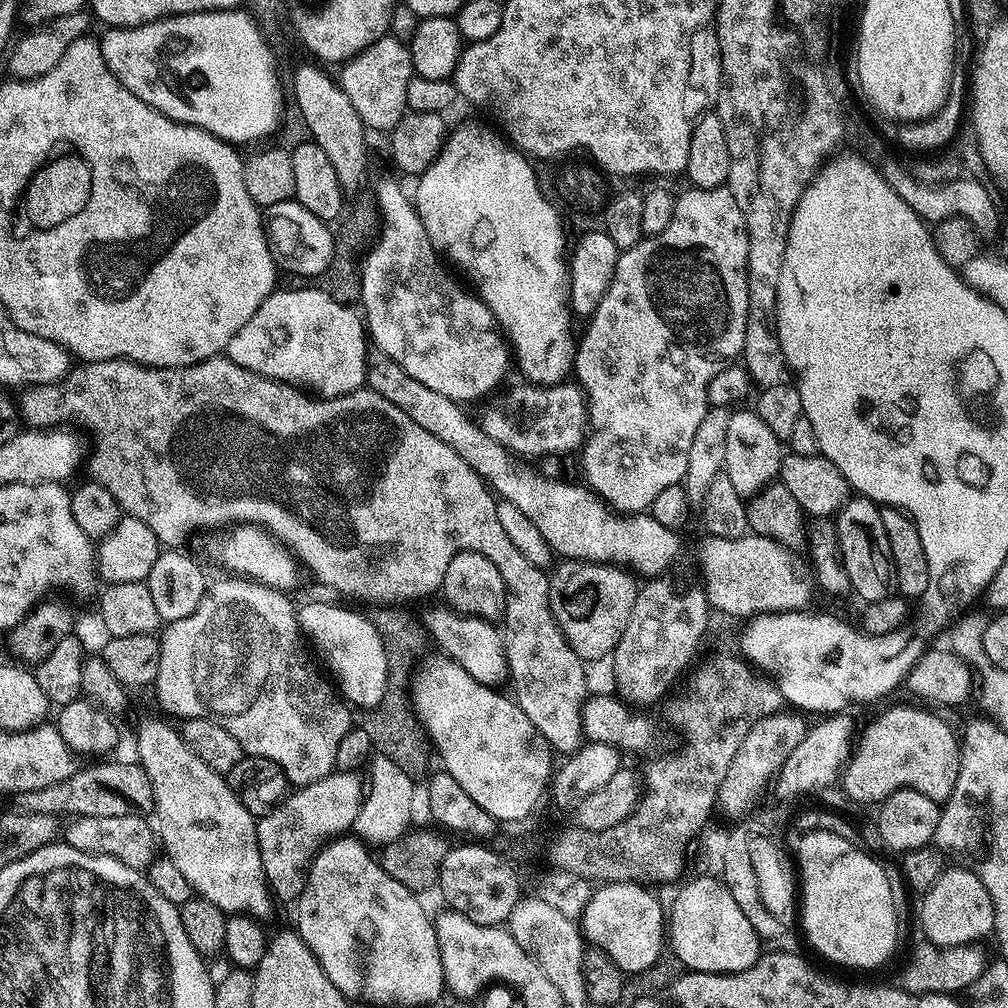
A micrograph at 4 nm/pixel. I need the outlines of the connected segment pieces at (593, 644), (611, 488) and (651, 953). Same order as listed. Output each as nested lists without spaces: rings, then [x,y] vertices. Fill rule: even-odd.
[[[565,559],[558,564],[555,565],[556,573],[553,571],[548,581],[550,610],[556,619],[557,627],[568,645],[580,655],[581,660],[591,662],[600,660],[603,656],[604,659],[611,657],[618,646],[618,638],[622,638],[622,630],[626,630],[626,622],[630,622],[630,610],[634,610],[634,598],[638,591],[637,581],[623,567],[614,564],[572,559]]]
[[[727,186],[722,188],[693,188],[689,187],[688,192],[679,193],[676,196],[676,205],[674,206],[674,214],[670,218],[670,226],[666,226],[666,230],[662,230],[657,236],[644,236],[636,243],[633,248],[623,249],[619,253],[616,262],[616,275],[612,277],[610,286],[606,290],[606,294],[602,297],[599,304],[596,305],[596,311],[592,313],[590,319],[587,321],[588,329],[585,330],[584,336],[579,337],[576,345],[576,359],[574,361],[574,376],[581,388],[584,389],[585,395],[588,397],[588,414],[590,417],[590,424],[594,431],[585,439],[582,449],[584,455],[584,472],[588,475],[586,484],[593,492],[601,496],[611,507],[621,510],[626,514],[633,512],[647,513],[651,509],[654,498],[658,498],[661,490],[666,490],[666,486],[674,486],[681,483],[686,474],[686,466],[690,458],[690,442],[694,442],[694,433],[698,431],[698,425],[702,422],[702,418],[706,416],[710,407],[708,399],[708,383],[713,376],[720,371],[721,367],[727,365],[729,362],[741,355],[744,350],[744,339],[746,338],[746,314],[748,313],[748,231],[744,225],[742,218],[742,210],[738,210],[738,202],[734,202],[734,194],[730,194]],[[698,210],[706,210],[710,214],[718,212],[722,214],[732,214],[728,216],[728,222],[722,220],[722,224],[710,224],[710,226],[722,226],[720,232],[714,230],[714,246],[710,246],[716,256],[718,256],[718,268],[722,270],[722,274],[726,274],[728,278],[728,300],[726,302],[712,302],[712,296],[700,296],[700,292],[696,292],[696,296],[684,294],[680,300],[678,296],[670,290],[674,290],[672,282],[674,278],[670,276],[666,282],[658,280],[658,254],[660,248],[664,248],[664,244],[680,244],[682,234],[690,232],[692,228],[686,226],[694,226],[688,224],[688,220],[684,220],[686,216],[692,216],[690,212],[698,212]]]
[[[604,882],[593,891],[592,897],[584,904],[582,915],[578,920],[582,935],[593,948],[601,948],[613,962],[620,967],[621,972],[644,972],[656,964],[660,951],[666,948],[666,908],[657,898],[655,891],[642,884],[614,884]]]

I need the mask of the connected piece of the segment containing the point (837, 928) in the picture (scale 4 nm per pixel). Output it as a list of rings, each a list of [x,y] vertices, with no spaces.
[[[814,829],[812,832],[803,833],[799,837],[801,840],[796,844],[796,856],[794,852],[794,864],[798,869],[798,896],[802,903],[798,908],[798,916],[804,920],[804,936],[812,943],[812,948],[820,956],[825,956],[832,964],[841,964],[844,968],[876,968],[879,964],[884,964],[892,956],[892,951],[896,948],[896,923],[898,917],[894,910],[894,898],[890,890],[890,882],[884,873],[884,865],[878,859],[875,860],[868,852],[863,852],[860,844],[851,844],[846,842],[846,838],[842,838],[838,834],[830,834],[826,830]]]

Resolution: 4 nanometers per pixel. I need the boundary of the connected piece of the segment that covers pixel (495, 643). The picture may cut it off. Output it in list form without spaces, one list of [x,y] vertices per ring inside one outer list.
[[[441,606],[426,617],[427,635],[434,641],[443,655],[456,660],[479,684],[500,686],[509,679],[508,659],[504,653],[504,633],[493,621],[479,620],[477,616],[462,616],[455,610]]]

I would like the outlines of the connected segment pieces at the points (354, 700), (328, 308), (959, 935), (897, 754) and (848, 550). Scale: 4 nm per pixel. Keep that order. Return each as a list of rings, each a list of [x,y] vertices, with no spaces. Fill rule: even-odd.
[[[312,600],[309,604],[299,605],[296,617],[301,633],[310,641],[314,652],[316,647],[315,655],[322,664],[324,659],[323,667],[330,673],[340,695],[357,709],[376,707],[386,686],[386,652],[378,630],[368,621],[367,615],[363,611],[343,608],[340,604]]]
[[[320,286],[280,291],[273,290],[246,326],[230,338],[226,349],[228,357],[260,376],[324,398],[345,396],[347,392],[365,387],[365,321],[359,315],[356,317],[347,303],[336,300]]]
[[[963,866],[945,867],[944,873],[936,879],[934,886],[923,893],[920,904],[920,928],[924,931],[923,939],[930,944],[937,944],[940,948],[962,946],[983,941],[983,936],[993,935],[996,923],[994,922],[994,902],[982,886],[982,882],[975,874]]]
[[[916,707],[920,708],[888,708],[861,736],[859,733],[854,751],[842,772],[844,792],[850,799],[857,800],[860,804],[875,805],[900,788],[913,788],[918,790],[918,794],[926,794],[926,798],[937,802],[946,802],[950,798],[954,782],[958,778],[961,741],[942,717],[927,712],[932,711],[927,707]]]
[[[859,494],[853,495],[844,501],[844,507],[835,513],[836,529],[840,539],[842,550],[842,562],[846,566],[846,574],[850,574],[852,592],[861,596],[861,601],[881,600],[886,598],[894,588],[894,569],[892,566],[892,551],[888,545],[886,526],[882,526],[881,505],[876,504],[870,498]]]

